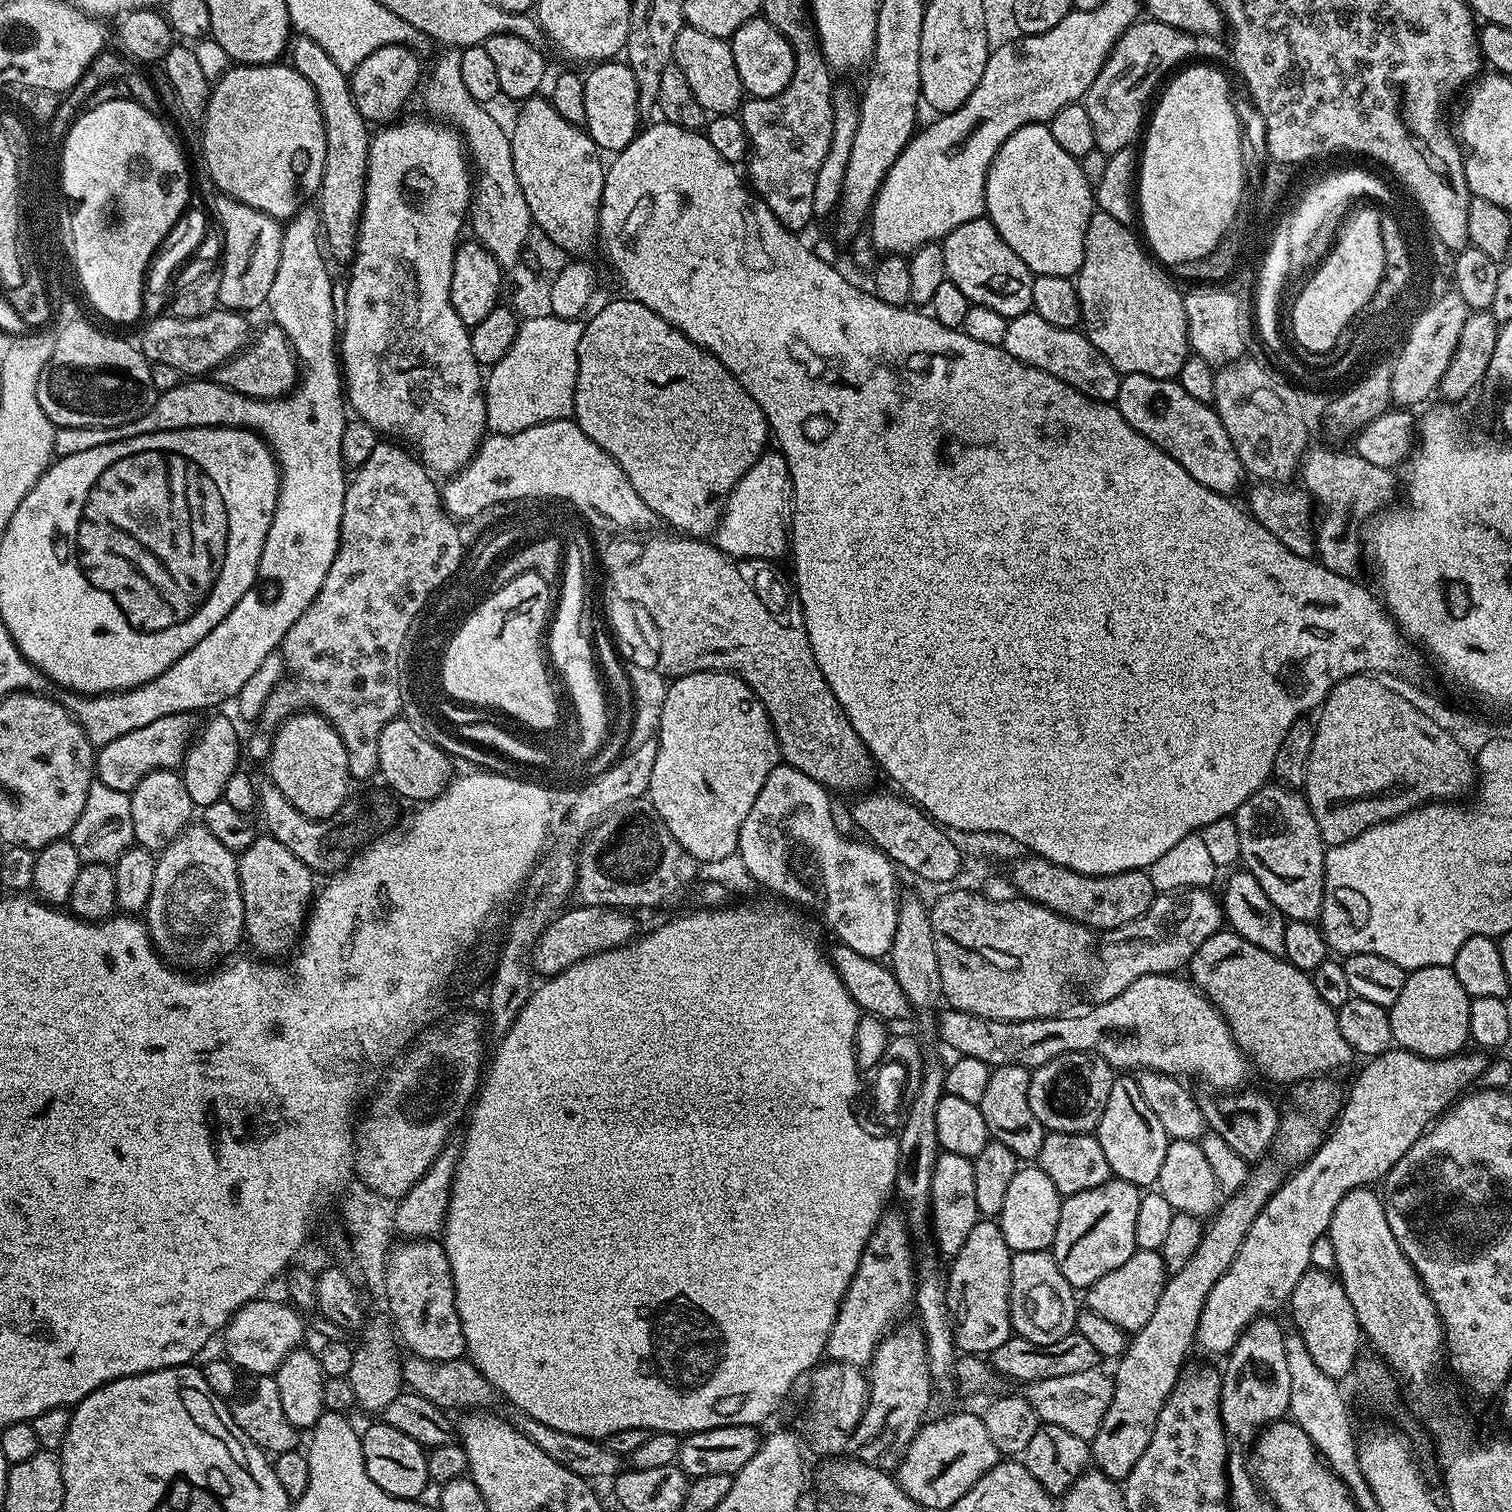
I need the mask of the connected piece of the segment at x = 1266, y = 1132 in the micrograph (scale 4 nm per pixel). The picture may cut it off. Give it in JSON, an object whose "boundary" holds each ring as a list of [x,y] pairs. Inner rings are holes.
{"boundary":[[[1236,1090],[1231,1094],[1208,1094],[1199,1097],[1200,1109],[1204,1115],[1204,1123],[1226,1146],[1231,1146],[1242,1159],[1249,1162],[1260,1162],[1265,1159],[1268,1147],[1273,1147],[1280,1130],[1281,1115],[1276,1112],[1272,1100],[1260,1092],[1244,1092]]]}

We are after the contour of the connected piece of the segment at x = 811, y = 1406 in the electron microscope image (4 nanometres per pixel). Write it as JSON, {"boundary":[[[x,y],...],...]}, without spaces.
{"boundary":[[[825,1361],[810,1374],[810,1390],[802,1416],[802,1438],[811,1445],[811,1450],[823,1458],[841,1455],[848,1442],[848,1433],[856,1428],[868,1399],[868,1384],[865,1373],[853,1364]]]}

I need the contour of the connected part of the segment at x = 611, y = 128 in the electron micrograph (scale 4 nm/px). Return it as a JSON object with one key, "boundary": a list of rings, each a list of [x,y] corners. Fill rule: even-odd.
{"boundary":[[[600,62],[593,68],[596,69],[584,76],[586,122],[583,127],[588,131],[597,148],[605,153],[615,154],[630,146],[630,142],[641,127],[638,85],[634,74],[624,62]]]}

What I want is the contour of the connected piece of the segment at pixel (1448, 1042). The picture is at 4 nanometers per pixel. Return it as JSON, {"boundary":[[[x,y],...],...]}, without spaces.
{"boundary":[[[1426,966],[1411,969],[1406,978],[1406,986],[1402,986],[1402,994],[1398,994],[1398,1002],[1394,1002],[1388,1009],[1393,1045],[1397,1049],[1412,1052],[1415,1056],[1425,1056],[1431,1060],[1443,1060],[1446,1056],[1454,1056],[1465,1051],[1470,1040],[1468,1031],[1471,1005],[1471,999],[1466,994],[1466,990],[1462,990],[1462,982],[1458,982],[1451,967]]]}

